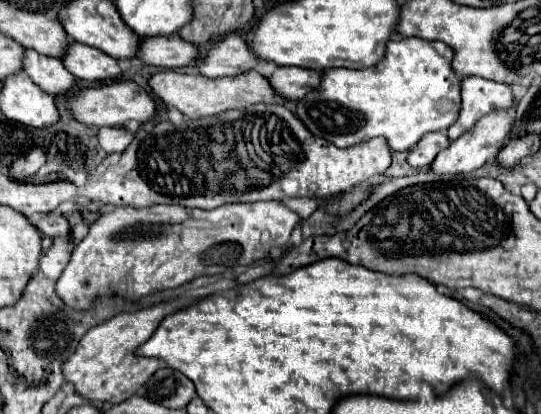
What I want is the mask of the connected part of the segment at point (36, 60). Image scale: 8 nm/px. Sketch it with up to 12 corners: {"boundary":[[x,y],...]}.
{"boundary":[[26,50],[24,72],[48,94],[68,96],[76,76],[60,58]]}

